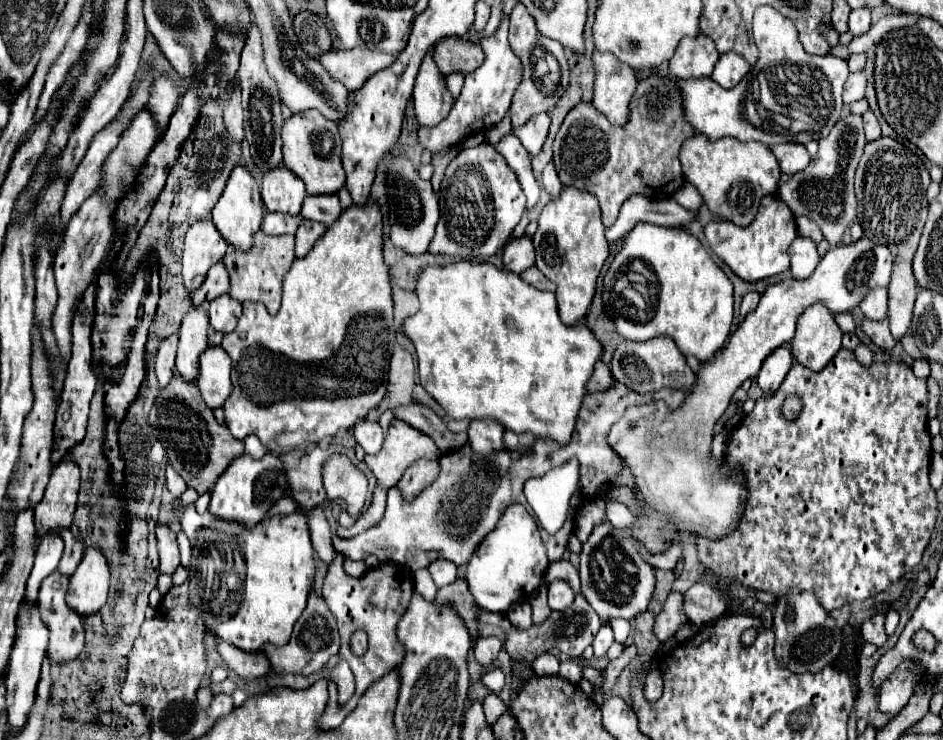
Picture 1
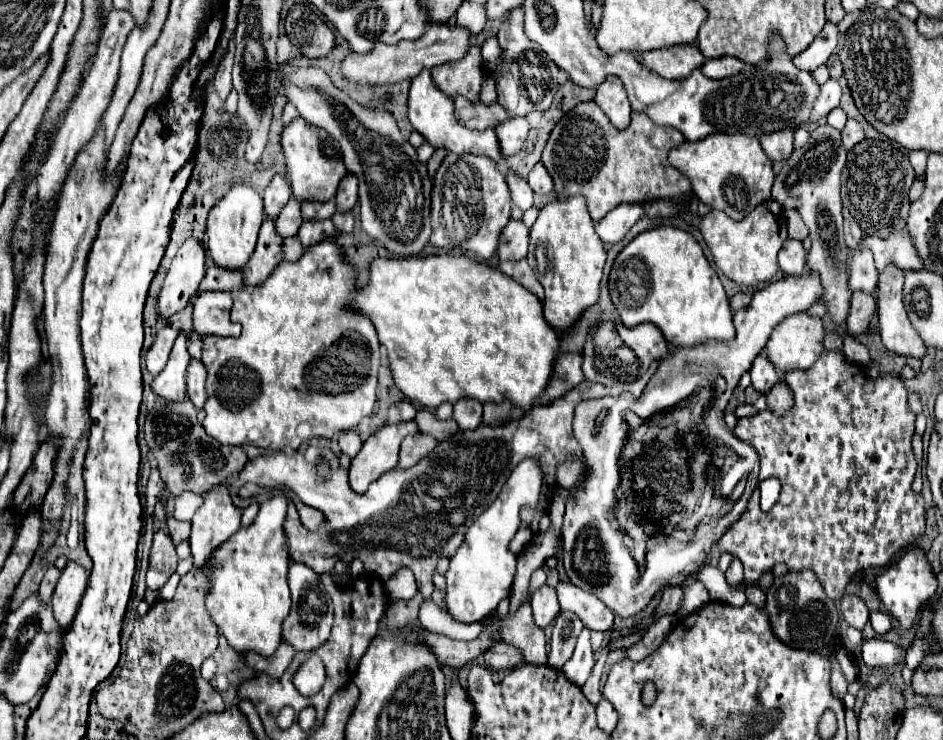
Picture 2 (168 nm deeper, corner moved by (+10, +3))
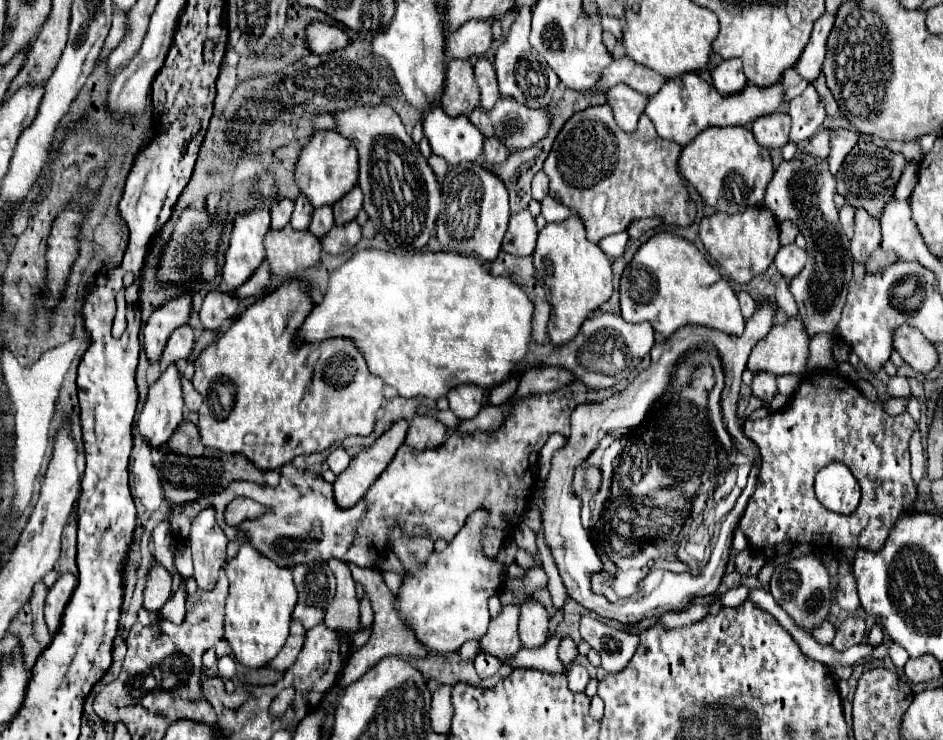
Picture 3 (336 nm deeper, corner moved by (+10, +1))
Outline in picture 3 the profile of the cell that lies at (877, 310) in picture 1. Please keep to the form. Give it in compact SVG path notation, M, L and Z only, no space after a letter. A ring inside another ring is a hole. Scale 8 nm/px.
M859 208L855 210L855 236L851 240L851 254L855 258L855 262L859 264L867 264L867 260L871 258L871 252L879 246L879 220L873 218L867 210Z

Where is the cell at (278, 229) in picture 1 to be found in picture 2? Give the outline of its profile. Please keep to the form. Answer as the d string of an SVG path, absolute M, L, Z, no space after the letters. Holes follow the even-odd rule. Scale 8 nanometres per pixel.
M291 198L287 202L287 206L281 210L281 214L277 216L277 230L281 230L281 234L285 236L295 236L303 218L301 218L301 202L297 198Z

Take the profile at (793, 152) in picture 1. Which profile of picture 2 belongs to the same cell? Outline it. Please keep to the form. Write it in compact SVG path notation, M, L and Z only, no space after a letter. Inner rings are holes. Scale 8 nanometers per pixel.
M783 128L773 134L763 134L761 146L771 160L787 160L793 152L793 130Z

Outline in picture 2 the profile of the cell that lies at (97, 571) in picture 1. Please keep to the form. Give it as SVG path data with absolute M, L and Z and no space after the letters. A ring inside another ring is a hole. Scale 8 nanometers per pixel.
M67 562L67 566L61 572L61 578L55 586L51 606L53 606L53 616L61 628L69 626L73 620L73 614L77 612L81 594L85 592L89 580L89 572L85 572L79 564Z

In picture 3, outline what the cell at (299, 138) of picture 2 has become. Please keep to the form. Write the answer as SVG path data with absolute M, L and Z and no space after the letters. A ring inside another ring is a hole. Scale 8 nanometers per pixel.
M317 130L297 158L295 184L315 208L333 206L349 192L349 188L357 184L357 150L353 148L353 144L349 144L347 138L343 138L335 130Z

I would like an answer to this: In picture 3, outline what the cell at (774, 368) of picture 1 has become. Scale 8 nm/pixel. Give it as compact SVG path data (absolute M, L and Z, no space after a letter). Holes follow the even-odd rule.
M755 372L753 382L751 382L751 390L759 400L771 400L777 394L777 386L775 386L775 374L769 372Z

